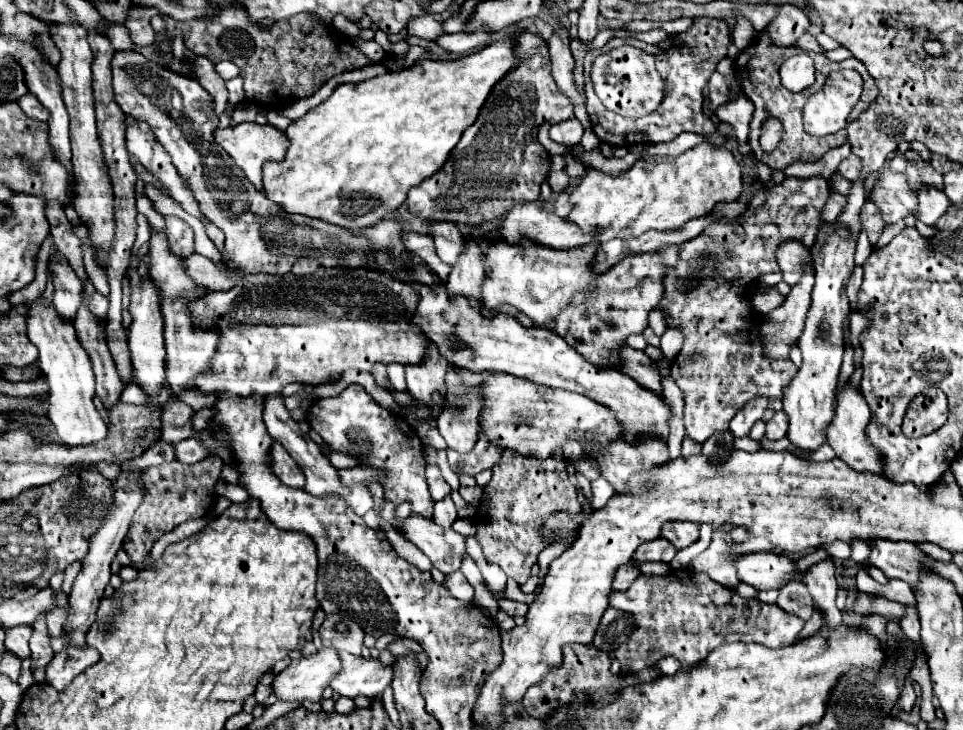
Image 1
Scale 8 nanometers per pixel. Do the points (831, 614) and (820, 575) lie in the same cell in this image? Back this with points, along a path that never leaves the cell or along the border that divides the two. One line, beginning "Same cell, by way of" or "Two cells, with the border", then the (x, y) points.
Same cell, by way of (829, 589)

